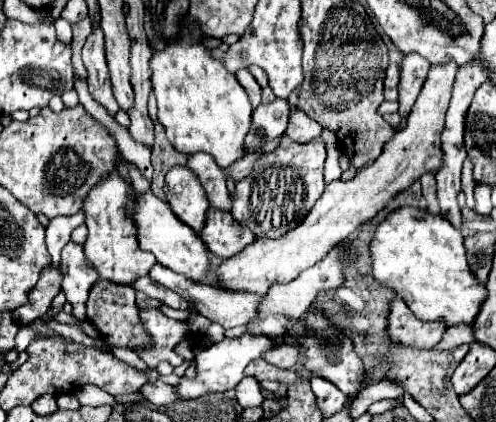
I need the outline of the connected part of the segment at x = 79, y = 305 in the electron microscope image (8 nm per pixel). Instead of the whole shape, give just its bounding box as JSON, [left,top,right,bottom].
[61,242,99,320]

